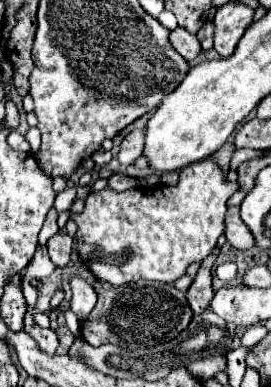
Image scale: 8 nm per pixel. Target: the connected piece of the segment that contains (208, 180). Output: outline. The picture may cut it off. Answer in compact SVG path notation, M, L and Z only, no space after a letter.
M204 159L184 167L174 187L170 185L162 185L162 189L142 187L142 189L128 189L122 193L106 187L100 193L90 193L86 197L84 211L72 215L74 223L78 225L78 233L75 235L76 251L82 263L92 271L96 279L108 281L114 287L138 279L148 279L158 283L176 281L186 273L188 265L200 263L214 251L218 237L224 233L226 201L236 191L238 183L226 181L220 167L212 159Z

